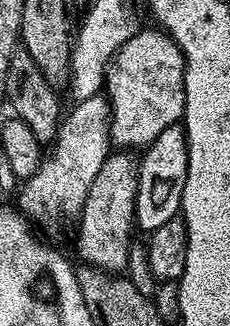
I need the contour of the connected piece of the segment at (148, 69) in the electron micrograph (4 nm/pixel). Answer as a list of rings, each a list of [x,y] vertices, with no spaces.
[[[137,29],[136,35],[118,48],[106,71],[106,97],[112,107],[110,138],[120,148],[147,148],[166,128],[177,125],[184,117],[184,54],[161,29],[151,29]]]

